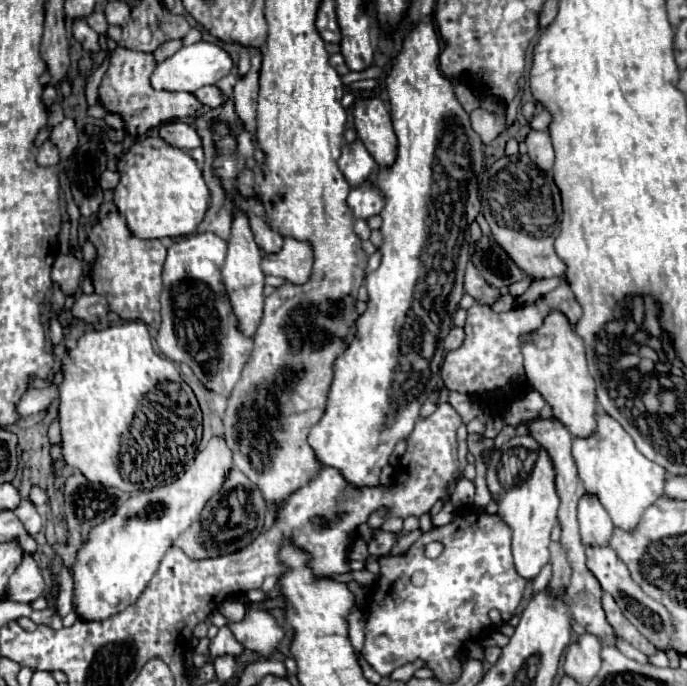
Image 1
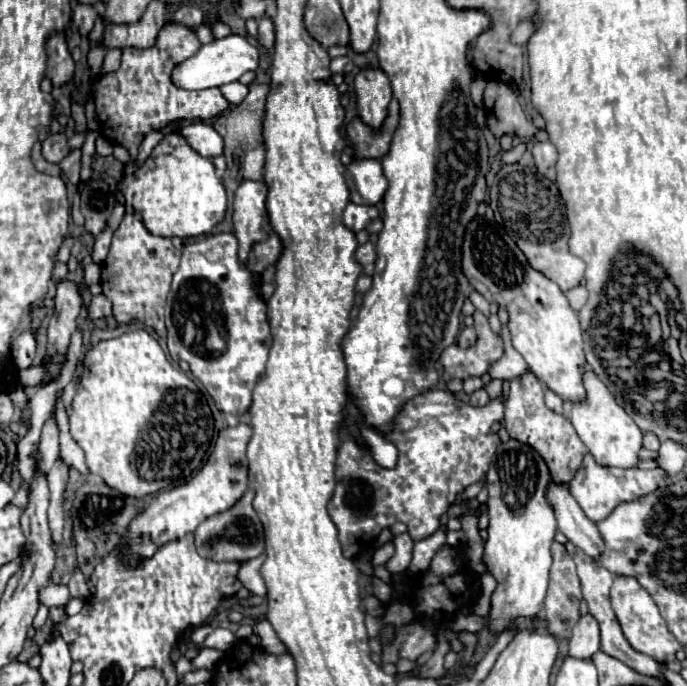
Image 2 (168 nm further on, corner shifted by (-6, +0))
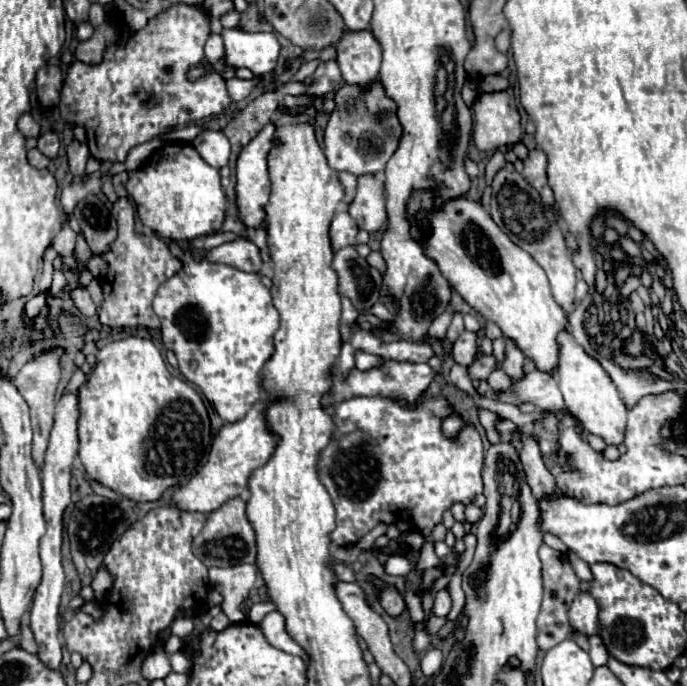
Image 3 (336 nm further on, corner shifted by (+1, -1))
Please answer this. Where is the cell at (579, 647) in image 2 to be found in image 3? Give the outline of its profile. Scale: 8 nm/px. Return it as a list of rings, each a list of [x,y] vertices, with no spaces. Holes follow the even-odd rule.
[[[577,592],[573,604],[569,608],[569,622],[575,630],[591,636],[599,632],[599,618],[597,618],[597,602],[589,592]]]

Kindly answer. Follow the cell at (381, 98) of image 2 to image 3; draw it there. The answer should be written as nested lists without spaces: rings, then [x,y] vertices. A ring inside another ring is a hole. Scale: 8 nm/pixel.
[[[345,30],[343,38],[337,42],[337,64],[345,82],[369,86],[379,78],[381,68],[381,44],[373,32],[365,30]]]

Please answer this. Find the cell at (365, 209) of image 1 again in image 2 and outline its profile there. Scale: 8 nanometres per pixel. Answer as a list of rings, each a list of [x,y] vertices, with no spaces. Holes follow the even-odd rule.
[[[350,201],[344,209],[344,219],[342,221],[348,229],[360,231],[360,229],[366,229],[368,223],[376,217],[380,217],[376,205],[356,205],[356,203]]]

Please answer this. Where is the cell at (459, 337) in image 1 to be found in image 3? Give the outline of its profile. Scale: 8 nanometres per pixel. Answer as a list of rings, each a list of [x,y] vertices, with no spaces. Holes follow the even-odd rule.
[[[463,332],[453,344],[453,358],[461,366],[469,366],[475,360],[477,354],[477,334],[475,332]]]

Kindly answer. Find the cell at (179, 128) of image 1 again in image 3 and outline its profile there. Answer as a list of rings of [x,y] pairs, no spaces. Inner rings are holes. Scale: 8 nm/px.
[[[205,130],[193,140],[193,146],[201,154],[201,158],[213,168],[223,168],[229,164],[231,144],[223,132]]]

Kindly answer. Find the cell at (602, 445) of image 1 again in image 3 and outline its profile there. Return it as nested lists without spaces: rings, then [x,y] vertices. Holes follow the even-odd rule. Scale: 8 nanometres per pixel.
[[[563,330],[557,336],[559,342],[559,364],[557,364],[557,382],[565,398],[565,406],[571,414],[575,414],[583,428],[591,434],[599,434],[605,438],[607,444],[619,446],[625,436],[625,422],[627,422],[627,408],[619,398],[619,392],[609,378],[609,374],[603,370],[603,366],[589,354],[585,354],[585,348],[573,340],[573,334]]]

